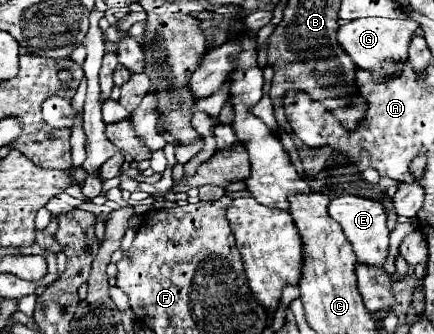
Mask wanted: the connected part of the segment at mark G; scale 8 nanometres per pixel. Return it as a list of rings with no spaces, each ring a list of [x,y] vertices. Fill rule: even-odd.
[[[360,17],[352,19],[338,29],[338,45],[348,53],[348,57],[360,67],[370,73],[388,71],[392,73],[400,65],[408,61],[408,45],[412,35],[418,31],[414,19],[386,19],[386,17]]]

